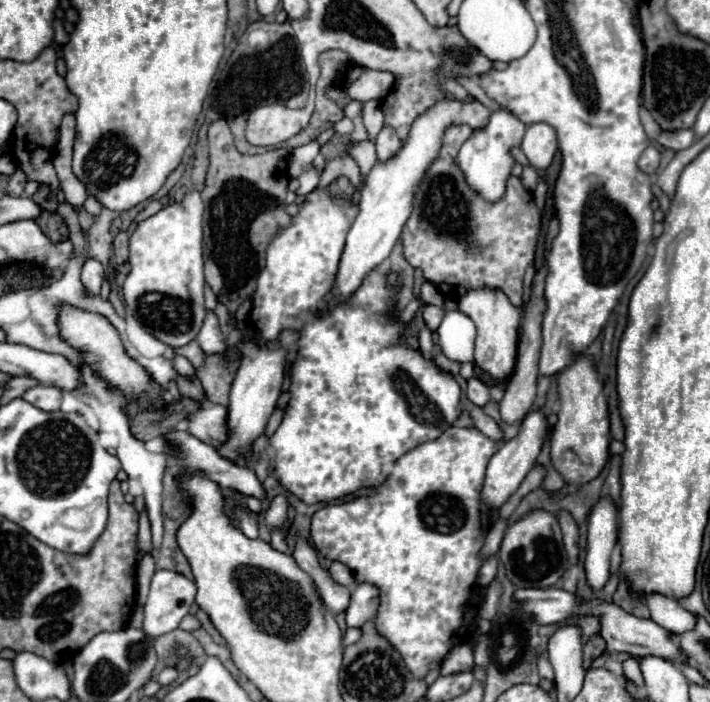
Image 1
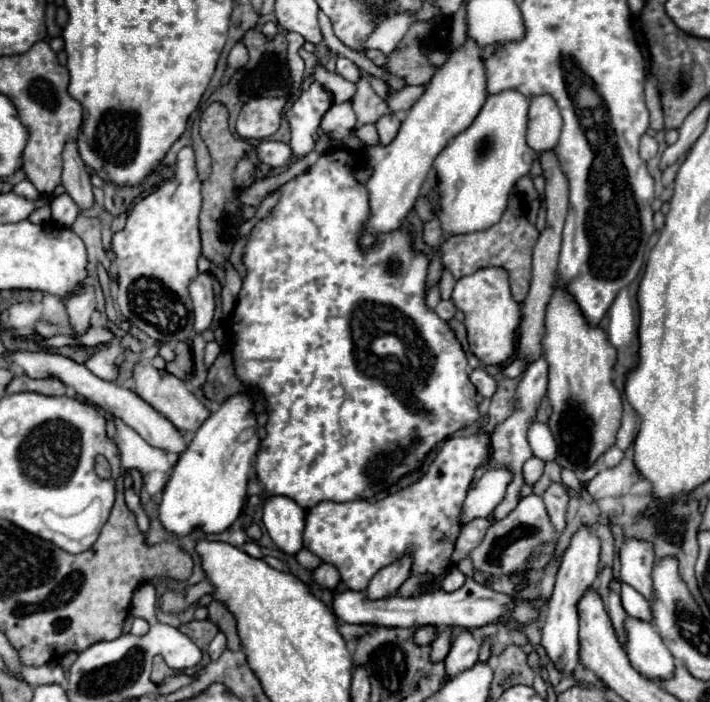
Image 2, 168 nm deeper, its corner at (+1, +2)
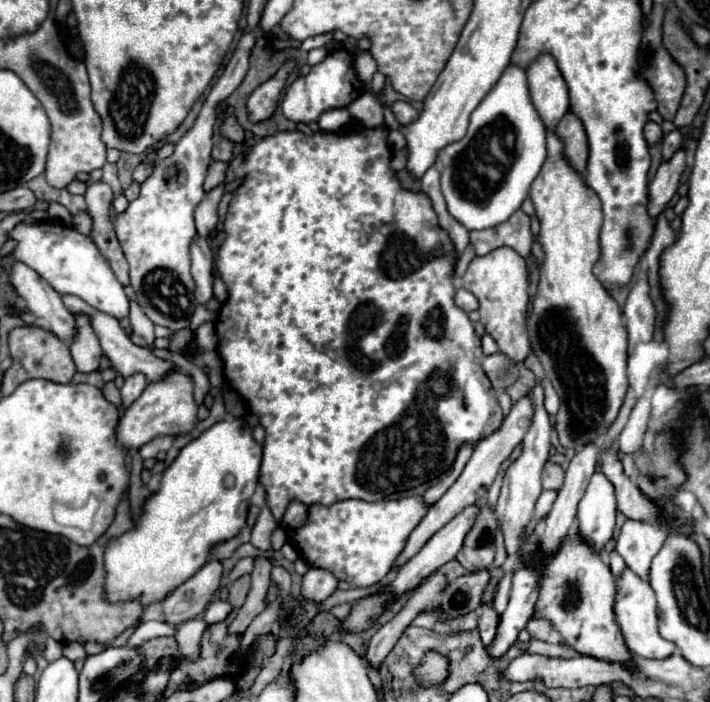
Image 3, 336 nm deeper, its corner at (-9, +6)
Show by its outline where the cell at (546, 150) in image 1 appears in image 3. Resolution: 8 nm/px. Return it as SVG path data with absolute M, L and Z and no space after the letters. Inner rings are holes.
M543 54L527 68L527 82L531 88L533 104L547 130L555 130L559 120L569 112L567 84L553 60Z

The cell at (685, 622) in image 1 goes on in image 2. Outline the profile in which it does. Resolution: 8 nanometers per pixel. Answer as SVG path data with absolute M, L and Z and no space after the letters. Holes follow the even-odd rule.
M627 538L619 548L619 578L633 586L637 592L641 592L645 598L649 598L651 592L651 580L649 572L655 564L655 552L653 544L647 540Z

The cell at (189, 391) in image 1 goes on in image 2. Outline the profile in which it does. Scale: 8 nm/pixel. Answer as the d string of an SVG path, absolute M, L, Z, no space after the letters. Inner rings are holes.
M181 342L181 344L175 344L173 346L173 352L175 352L175 358L171 362L167 362L167 370L171 374L175 374L177 378L183 378L187 380L193 372L193 354L191 354L191 346L187 342Z

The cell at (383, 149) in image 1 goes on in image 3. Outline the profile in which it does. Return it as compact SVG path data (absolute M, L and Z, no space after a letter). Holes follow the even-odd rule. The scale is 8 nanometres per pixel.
M403 100L395 102L395 104L391 106L391 110L393 110L393 114L395 114L395 118L397 118L397 122L399 122L401 126L411 124L411 122L419 116L419 112L417 112L409 102L403 102Z

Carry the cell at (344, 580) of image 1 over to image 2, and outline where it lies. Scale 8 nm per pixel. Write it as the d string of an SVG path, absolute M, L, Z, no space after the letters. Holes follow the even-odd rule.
M321 564L319 568L313 570L313 580L327 590L335 590L335 586L341 582L337 568L333 568L331 564Z

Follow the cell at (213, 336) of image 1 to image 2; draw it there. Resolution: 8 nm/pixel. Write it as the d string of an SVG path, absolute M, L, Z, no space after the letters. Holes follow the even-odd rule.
M199 272L189 284L189 294L191 294L191 300L193 300L195 332L203 332L211 326L213 310L215 310L211 274L209 272Z

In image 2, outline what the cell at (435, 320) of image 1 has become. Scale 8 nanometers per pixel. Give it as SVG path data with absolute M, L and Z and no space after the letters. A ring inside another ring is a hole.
M441 300L441 302L437 304L435 312L437 312L443 320L451 320L451 318L455 316L455 312L457 312L457 306L453 304L453 300Z

